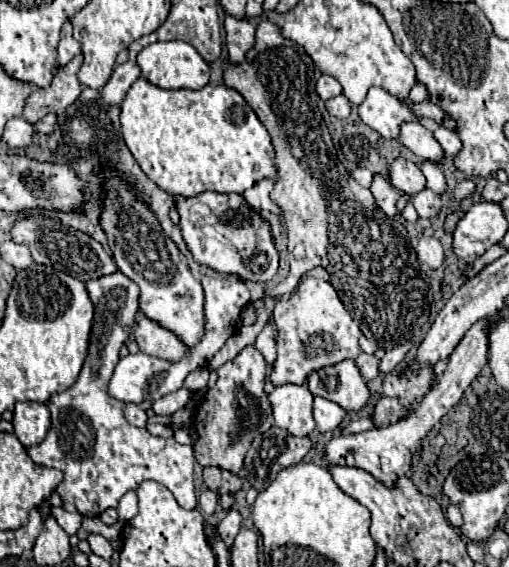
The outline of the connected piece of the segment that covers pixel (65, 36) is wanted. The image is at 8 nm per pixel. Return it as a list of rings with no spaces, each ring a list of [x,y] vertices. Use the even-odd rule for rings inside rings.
[[[66,21],[62,27],[62,39],[58,45],[58,65],[62,67],[62,65],[70,63],[78,53],[82,53],[80,43],[72,37],[72,25],[70,25],[70,21]]]

